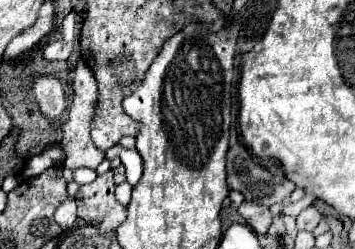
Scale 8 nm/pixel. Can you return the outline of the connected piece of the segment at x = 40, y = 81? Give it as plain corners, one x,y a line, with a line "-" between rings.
36,76
32,82
32,94
46,118
60,118
68,108
66,86
54,76

